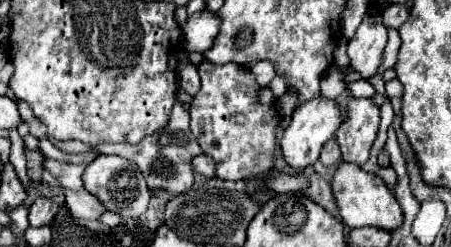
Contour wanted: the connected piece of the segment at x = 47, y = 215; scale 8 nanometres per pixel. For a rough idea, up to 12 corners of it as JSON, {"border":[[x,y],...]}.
{"border":[[39,195],[29,207],[33,227],[49,225],[57,213],[57,203]]}

